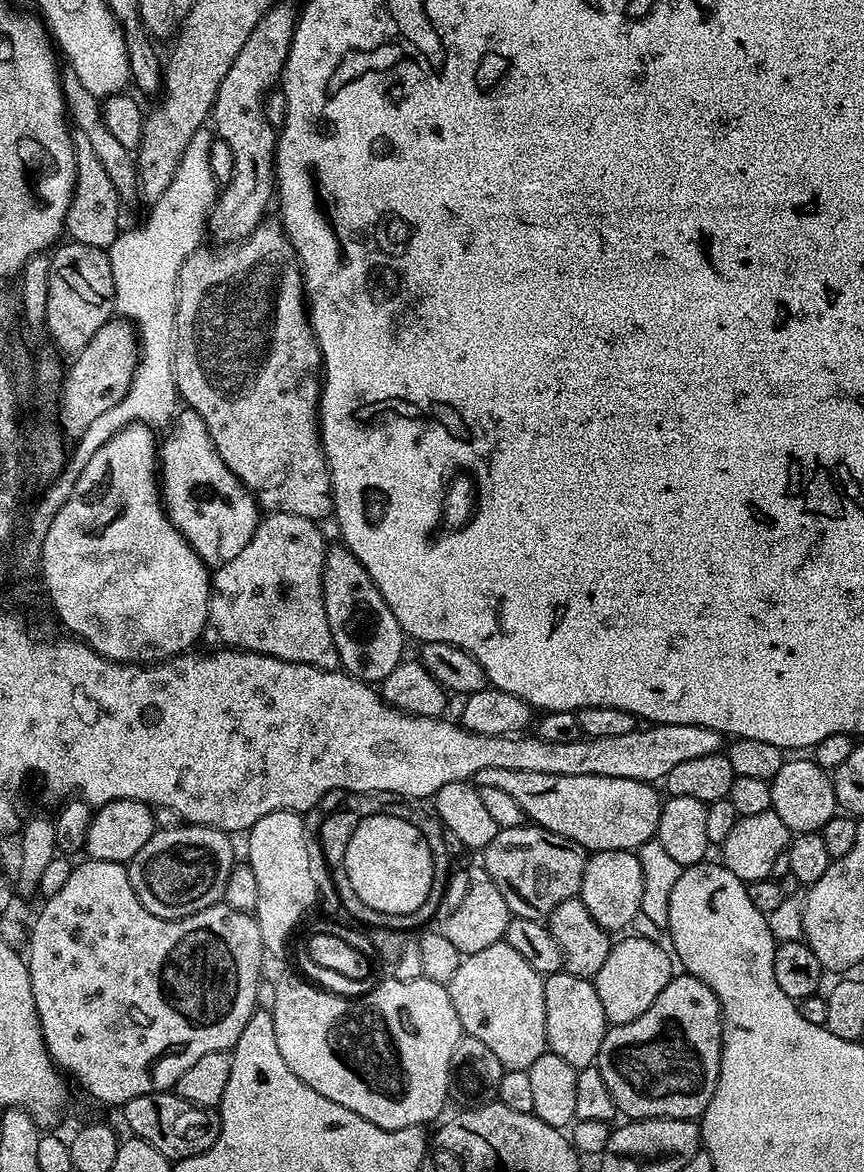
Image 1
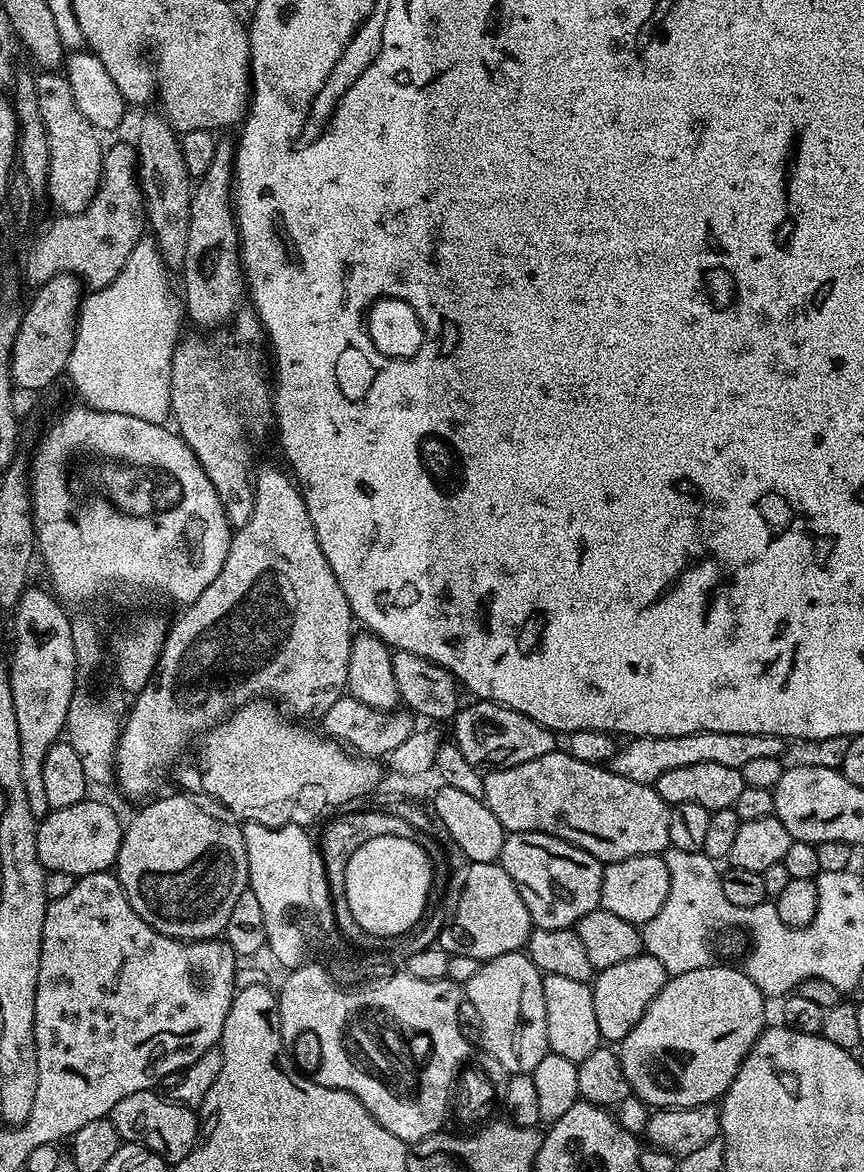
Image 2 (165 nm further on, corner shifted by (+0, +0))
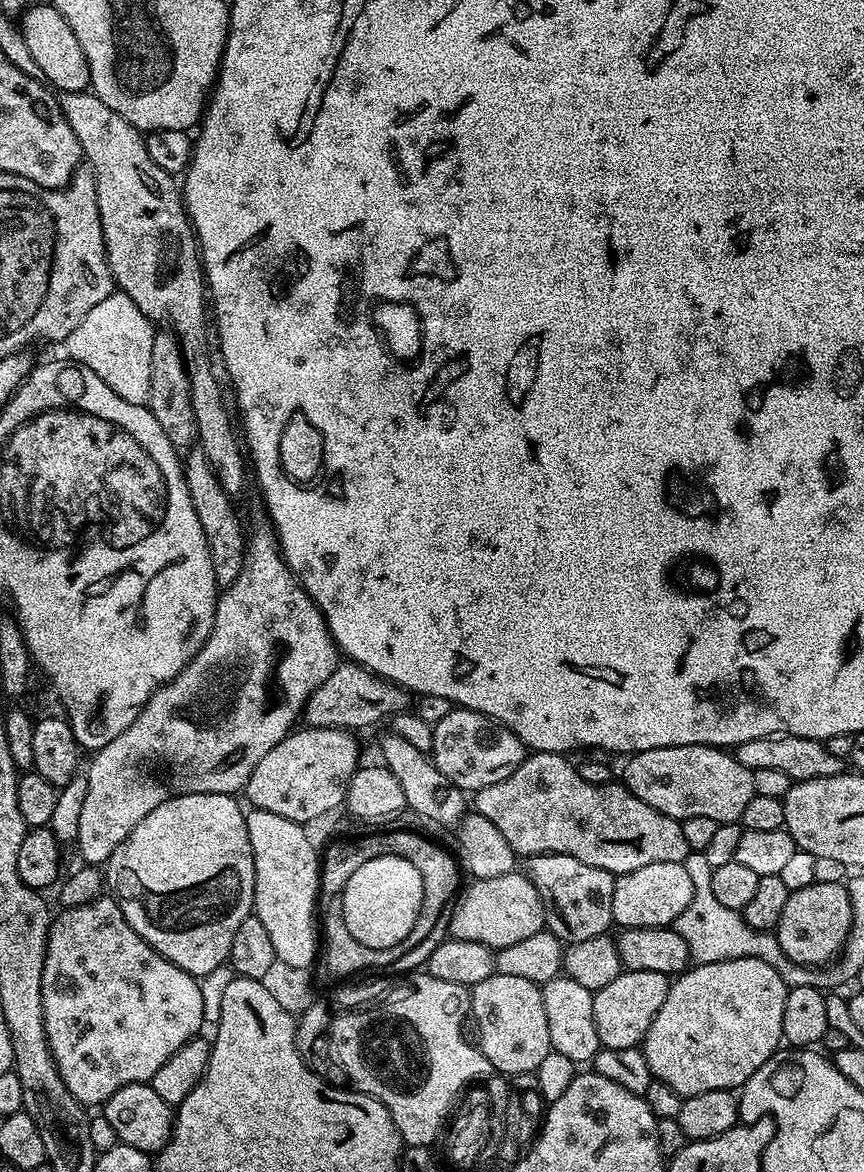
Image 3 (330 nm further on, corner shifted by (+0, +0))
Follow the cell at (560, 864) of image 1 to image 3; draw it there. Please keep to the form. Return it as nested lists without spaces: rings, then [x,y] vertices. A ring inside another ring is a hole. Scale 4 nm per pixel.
[[[566,854],[530,856],[527,857],[526,864],[528,881],[536,887],[548,911],[547,931],[552,932],[565,945],[603,936],[613,927],[612,911],[616,885],[616,876],[613,873],[586,866],[586,862],[578,862],[578,858],[570,858]]]

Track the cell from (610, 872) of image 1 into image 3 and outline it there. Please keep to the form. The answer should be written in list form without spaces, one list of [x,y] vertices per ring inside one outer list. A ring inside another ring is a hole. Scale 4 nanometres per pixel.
[[[650,862],[650,866],[638,866],[638,870],[630,870],[626,874],[616,876],[614,886],[613,925],[625,928],[666,928],[675,925],[678,914],[690,906],[690,898],[694,894],[694,882],[690,882],[690,874],[686,874],[686,866],[678,862]]]

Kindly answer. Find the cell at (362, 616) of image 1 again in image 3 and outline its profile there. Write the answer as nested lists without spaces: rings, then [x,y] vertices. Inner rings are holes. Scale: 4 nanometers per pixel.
[[[385,731],[386,734],[380,740],[380,752],[384,755],[383,767],[388,768],[398,778],[398,784],[402,786],[402,794],[406,794],[406,805],[413,808],[424,820],[432,824],[441,824],[442,827],[451,829],[459,825],[460,819],[466,815],[464,800],[466,793],[461,788],[455,788],[450,781],[432,763],[429,753],[422,750],[414,750],[406,738],[402,738],[394,731]]]

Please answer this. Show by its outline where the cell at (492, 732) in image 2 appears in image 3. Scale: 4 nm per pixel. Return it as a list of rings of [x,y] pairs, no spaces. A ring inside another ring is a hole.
[[[452,706],[447,710],[445,716],[443,713],[432,724],[430,759],[455,788],[475,794],[486,786],[494,786],[494,782],[502,782],[502,778],[510,778],[522,766],[526,755],[524,743],[506,725],[469,708]]]

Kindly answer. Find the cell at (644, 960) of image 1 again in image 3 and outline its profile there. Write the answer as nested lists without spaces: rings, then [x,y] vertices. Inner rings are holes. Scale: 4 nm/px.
[[[654,970],[621,971],[610,986],[594,993],[594,1026],[601,1045],[606,1048],[634,1048],[643,1045],[646,1030],[654,1022],[654,1014],[662,1010],[670,980],[665,973]]]

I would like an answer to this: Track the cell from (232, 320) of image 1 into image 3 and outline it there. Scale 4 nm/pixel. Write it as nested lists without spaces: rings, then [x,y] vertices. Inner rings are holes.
[[[192,450],[187,453],[184,464],[186,486],[190,490],[190,502],[194,502],[194,510],[198,514],[198,522],[202,522],[202,534],[206,534],[206,542],[210,550],[210,562],[214,566],[214,578],[217,585],[227,586],[238,578],[244,565],[246,551],[246,531],[240,525],[240,516],[236,513],[233,497],[222,490],[214,470],[204,451]]]

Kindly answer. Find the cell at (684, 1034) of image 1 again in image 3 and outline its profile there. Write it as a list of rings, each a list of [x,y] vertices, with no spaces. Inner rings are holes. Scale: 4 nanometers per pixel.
[[[734,958],[689,967],[669,983],[666,1002],[662,1002],[662,1010],[654,1014],[654,1022],[650,1022],[650,1030],[646,1030],[642,1045],[646,1066],[650,1066],[655,1079],[666,1082],[666,1086],[682,1098],[710,1090],[743,1088],[754,1070],[775,1056],[781,1047],[782,1010],[786,1010],[788,990],[778,970],[760,958]]]

